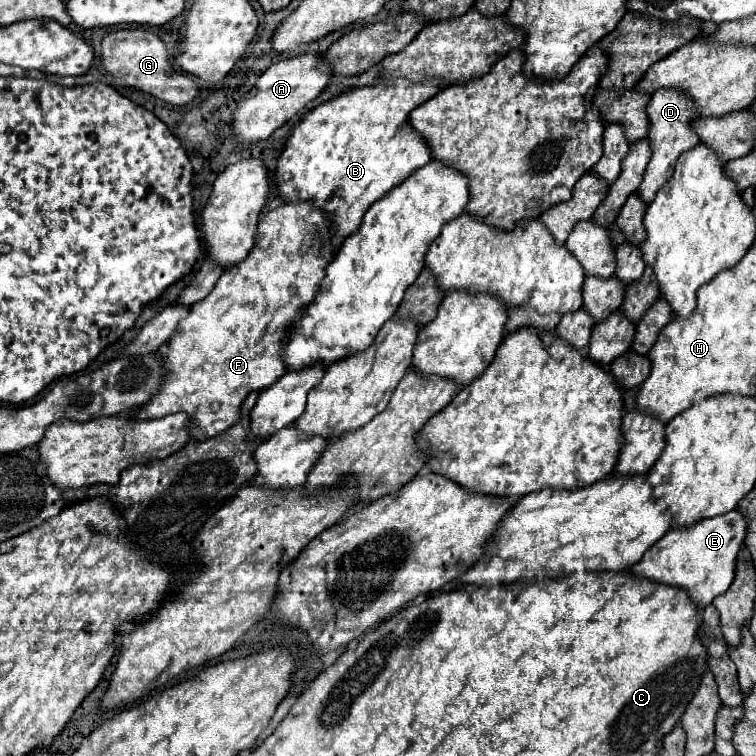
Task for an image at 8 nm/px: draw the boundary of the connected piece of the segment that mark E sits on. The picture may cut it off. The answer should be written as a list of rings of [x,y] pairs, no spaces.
[[[734,509],[712,519],[700,519],[694,525],[672,527],[634,567],[642,577],[686,589],[692,601],[704,609],[714,597],[722,595],[730,587],[736,571],[736,557],[744,539],[746,517]]]

